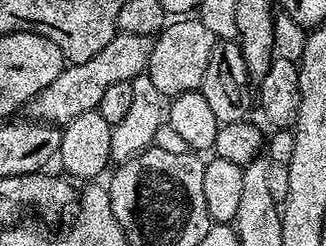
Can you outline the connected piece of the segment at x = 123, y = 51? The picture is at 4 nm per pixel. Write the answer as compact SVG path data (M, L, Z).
M117 33L97 57L84 63L72 63L64 66L63 71L41 93L37 93L25 106L26 118L36 123L49 123L52 125L65 125L73 121L73 117L81 117L81 113L96 110L101 97L111 86L118 83L130 83L138 75L144 74L147 62L151 56L150 35L125 35Z

